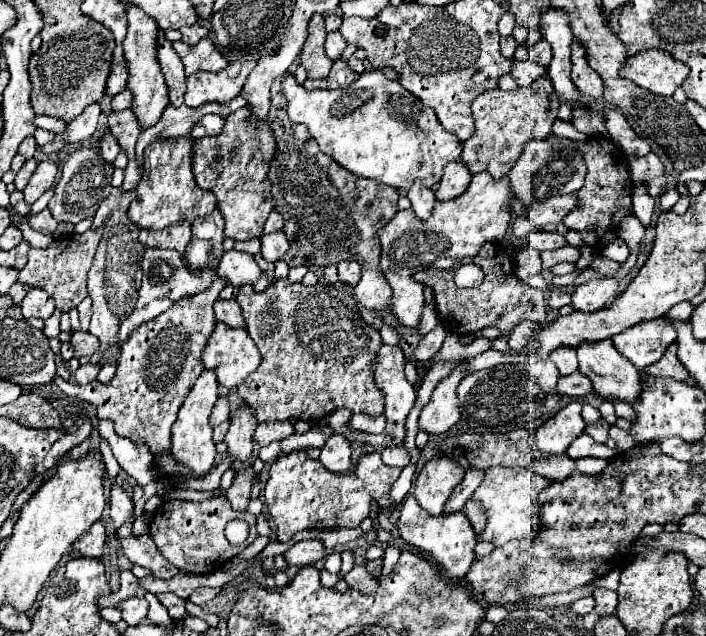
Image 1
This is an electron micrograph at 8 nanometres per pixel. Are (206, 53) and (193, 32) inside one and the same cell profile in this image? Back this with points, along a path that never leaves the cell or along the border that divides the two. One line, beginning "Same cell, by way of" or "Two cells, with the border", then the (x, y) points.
Two cells, with the border (182, 41), (185, 44), (196, 46), (200, 41), (202, 41), (203, 38), (210, 36)

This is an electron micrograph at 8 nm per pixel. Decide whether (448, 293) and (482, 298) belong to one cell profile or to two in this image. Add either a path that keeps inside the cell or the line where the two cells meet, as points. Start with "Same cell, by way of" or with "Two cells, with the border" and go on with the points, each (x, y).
Same cell, by way of (464, 295)

